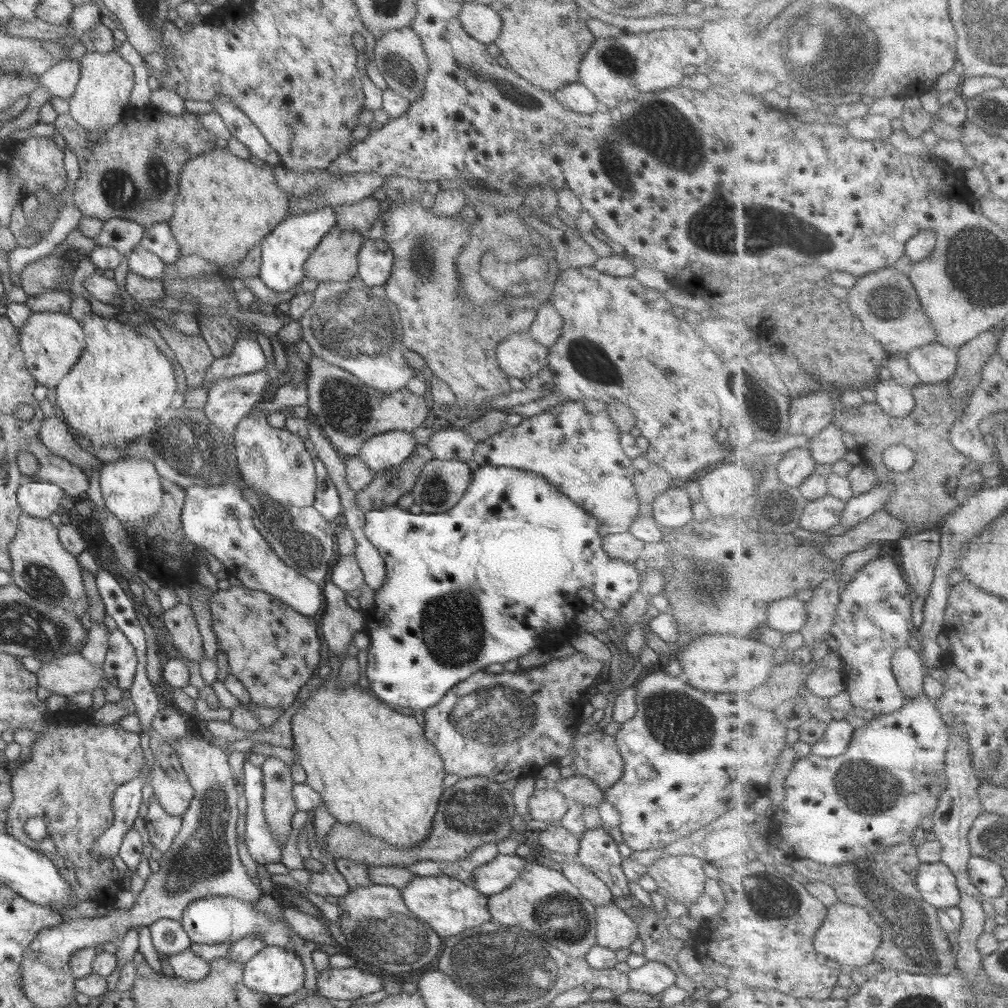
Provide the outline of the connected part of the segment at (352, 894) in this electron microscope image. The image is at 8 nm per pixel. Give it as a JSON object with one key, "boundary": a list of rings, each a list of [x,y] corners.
{"boundary":[[[374,883],[355,886],[337,901],[339,927],[347,940],[341,950],[360,957],[363,965],[375,972],[387,975],[418,970],[442,950],[441,936],[408,910],[398,888]]]}

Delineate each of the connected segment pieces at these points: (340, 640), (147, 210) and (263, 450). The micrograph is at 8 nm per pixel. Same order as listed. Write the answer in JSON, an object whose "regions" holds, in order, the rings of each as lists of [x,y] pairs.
{"regions":[[[[333,582],[326,583],[324,606],[320,618],[320,632],[324,642],[328,644],[329,656],[348,656],[347,648],[353,643],[354,635],[365,632],[365,612],[354,610],[346,602],[348,594],[340,591]]],[[[132,108],[130,116],[126,116],[112,129],[105,131],[101,138],[86,151],[86,131],[70,117],[69,113],[61,114],[53,122],[54,129],[66,141],[72,152],[78,157],[80,177],[76,180],[72,191],[73,203],[84,217],[99,218],[105,221],[120,217],[133,220],[148,228],[156,223],[167,222],[174,214],[174,203],[178,195],[178,180],[184,164],[193,157],[214,151],[217,148],[216,134],[207,130],[196,113],[184,112],[182,116],[158,112],[142,112]]],[[[266,412],[249,413],[239,420],[233,432],[233,450],[243,484],[282,505],[313,506],[317,487],[314,459],[304,447],[303,439],[285,427],[272,427],[267,416]]]]}

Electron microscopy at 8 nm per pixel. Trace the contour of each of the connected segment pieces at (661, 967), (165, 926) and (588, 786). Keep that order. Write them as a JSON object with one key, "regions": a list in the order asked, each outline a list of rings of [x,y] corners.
{"regions":[[[[646,961],[644,966],[631,969],[627,975],[632,991],[651,995],[660,994],[670,988],[677,979],[669,966],[656,961]]],[[[172,919],[157,920],[151,928],[153,945],[162,954],[178,954],[192,944],[187,932]]],[[[564,772],[555,784],[555,789],[560,791],[570,802],[596,807],[604,801],[602,790],[591,778]]]]}

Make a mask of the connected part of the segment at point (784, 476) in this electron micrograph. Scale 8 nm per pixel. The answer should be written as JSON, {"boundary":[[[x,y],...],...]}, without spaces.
{"boundary":[[[809,445],[798,446],[786,453],[786,456],[777,464],[781,479],[788,485],[800,489],[816,472],[818,461]]]}

